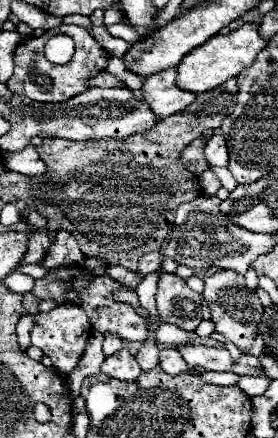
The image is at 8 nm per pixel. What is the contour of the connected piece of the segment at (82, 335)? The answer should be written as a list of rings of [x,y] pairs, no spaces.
[[[64,304],[64,306],[52,308],[50,312],[36,314],[34,316],[34,328],[30,334],[32,334],[32,344],[38,346],[46,356],[50,356],[52,364],[58,370],[62,370],[64,374],[70,374],[78,366],[78,362],[84,354],[90,332],[92,332],[92,328],[90,328],[90,322],[88,322],[84,310],[80,306]]]

